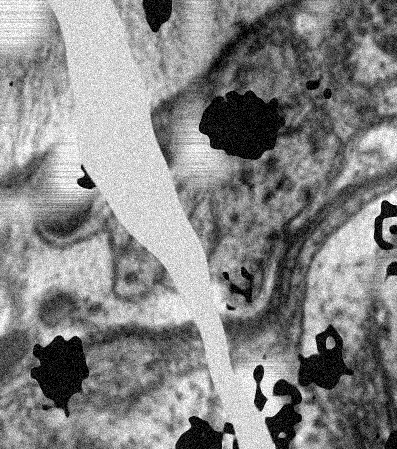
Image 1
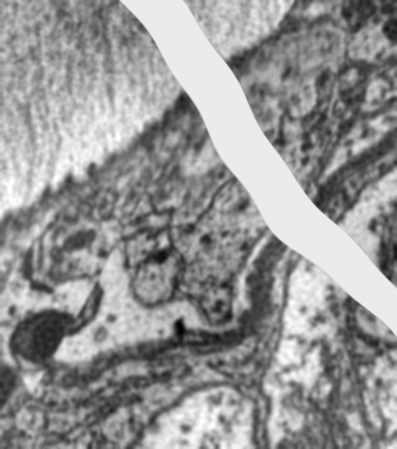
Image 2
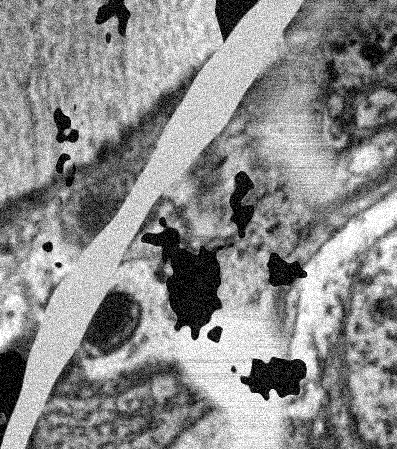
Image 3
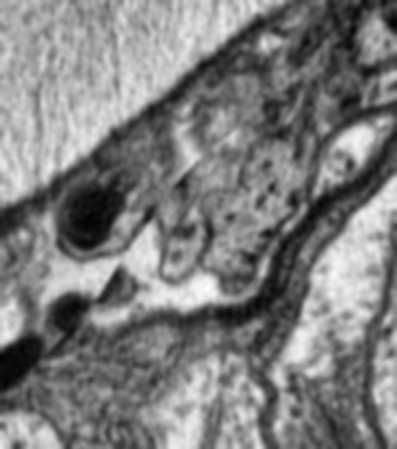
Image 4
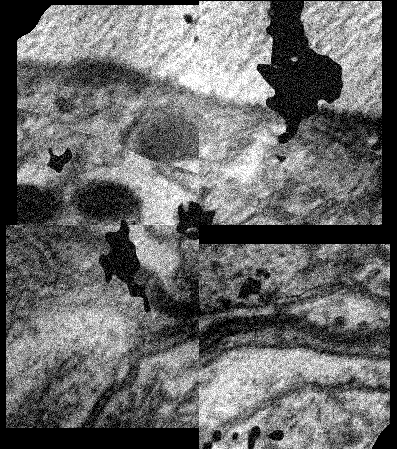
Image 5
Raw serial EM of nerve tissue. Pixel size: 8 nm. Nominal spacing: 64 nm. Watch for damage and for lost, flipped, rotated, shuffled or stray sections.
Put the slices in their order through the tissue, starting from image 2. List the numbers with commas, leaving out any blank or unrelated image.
2, 3, 5, 4, 1

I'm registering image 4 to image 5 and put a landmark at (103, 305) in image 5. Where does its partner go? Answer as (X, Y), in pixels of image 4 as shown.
(198, 366)

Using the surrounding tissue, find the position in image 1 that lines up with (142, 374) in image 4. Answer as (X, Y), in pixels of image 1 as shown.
(114, 392)

